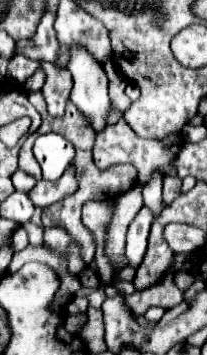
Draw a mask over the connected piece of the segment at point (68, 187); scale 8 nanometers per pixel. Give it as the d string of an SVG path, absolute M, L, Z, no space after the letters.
M73 162L65 170L65 174L55 180L55 182L47 182L47 180L39 180L35 184L35 188L29 192L29 198L35 206L49 206L53 202L63 200L65 196L73 194L77 190L77 182L75 182L75 167Z

